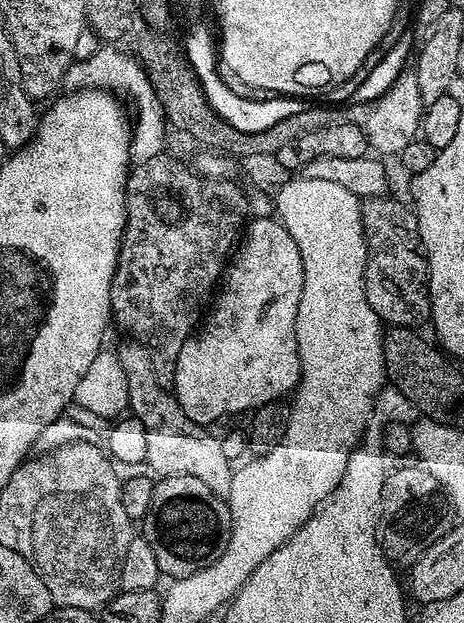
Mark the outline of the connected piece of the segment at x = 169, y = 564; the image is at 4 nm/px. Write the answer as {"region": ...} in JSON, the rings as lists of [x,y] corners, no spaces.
{"region":[[[169,474],[155,482],[153,504],[146,518],[141,523],[142,537],[146,538],[149,548],[157,556],[157,568],[160,575],[168,579],[188,578],[193,572],[201,572],[201,568],[209,568],[225,552],[231,539],[231,510],[228,508],[224,495],[212,492],[197,476],[188,474]]]}

